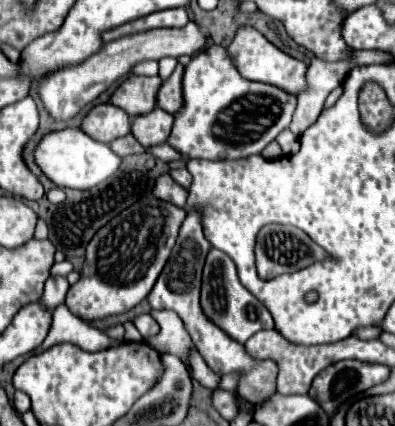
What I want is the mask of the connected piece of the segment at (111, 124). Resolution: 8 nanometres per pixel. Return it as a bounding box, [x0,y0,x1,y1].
[82,104,132,144]

